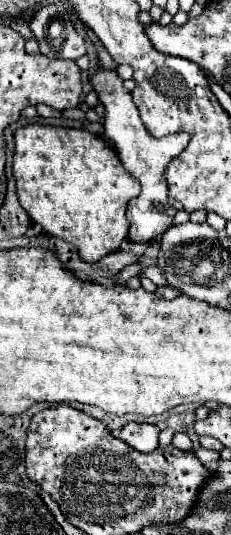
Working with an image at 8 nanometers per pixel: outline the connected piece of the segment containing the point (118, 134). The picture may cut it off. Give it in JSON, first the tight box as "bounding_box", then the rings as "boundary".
{"bounding_box":[92,67,190,243],"boundary":[[[98,67],[98,71],[92,75],[92,85],[98,95],[98,101],[106,107],[104,135],[112,139],[120,161],[142,185],[140,195],[128,203],[128,221],[130,221],[128,239],[132,243],[150,243],[152,239],[160,239],[172,227],[172,221],[176,215],[176,209],[168,203],[168,183],[166,183],[164,171],[168,163],[188,145],[190,137],[186,133],[166,135],[162,139],[152,137],[146,131],[144,123],[140,121],[132,95],[122,87],[122,79],[116,75],[116,71],[106,71]]]}

